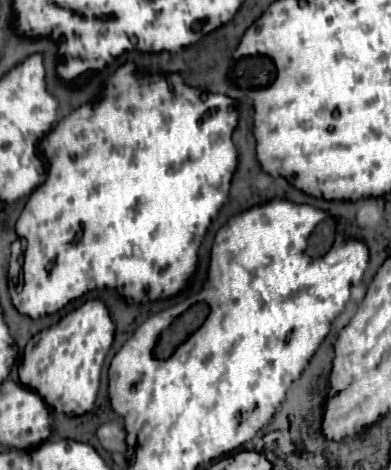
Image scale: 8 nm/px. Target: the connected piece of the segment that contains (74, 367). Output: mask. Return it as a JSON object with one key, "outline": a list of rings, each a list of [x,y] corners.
{"outline":[[[90,299],[78,309],[62,317],[54,327],[34,335],[18,365],[20,383],[40,393],[50,409],[66,415],[82,415],[94,407],[100,371],[106,359],[106,353],[114,341],[116,325],[110,317],[110,309],[100,299]]]}

